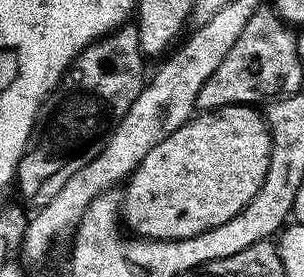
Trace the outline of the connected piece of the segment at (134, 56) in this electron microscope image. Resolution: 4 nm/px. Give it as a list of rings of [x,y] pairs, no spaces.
[[[135,25],[118,27],[91,43],[73,61],[36,114],[36,124],[32,126],[16,171],[18,183],[32,187],[55,175],[64,177],[73,168],[83,167],[98,157],[122,117],[126,117],[130,105],[134,105],[138,93],[146,86],[144,62],[146,56]]]

